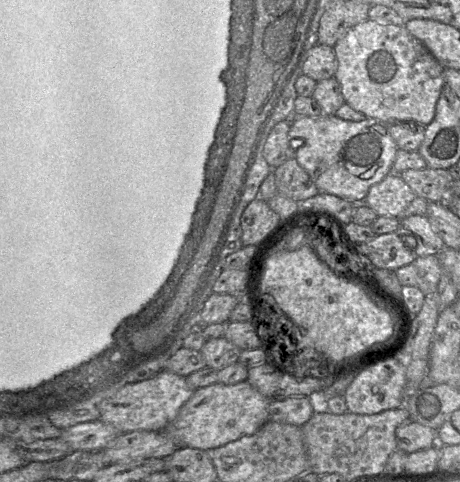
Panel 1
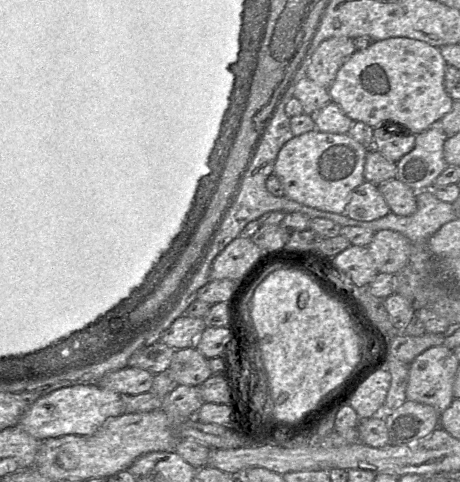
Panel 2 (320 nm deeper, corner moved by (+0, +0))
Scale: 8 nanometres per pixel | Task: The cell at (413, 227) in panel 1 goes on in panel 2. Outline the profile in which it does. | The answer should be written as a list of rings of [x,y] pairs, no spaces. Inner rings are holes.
[[[392,230],[375,232],[367,246],[378,273],[394,275],[407,263],[413,244],[402,234]]]

